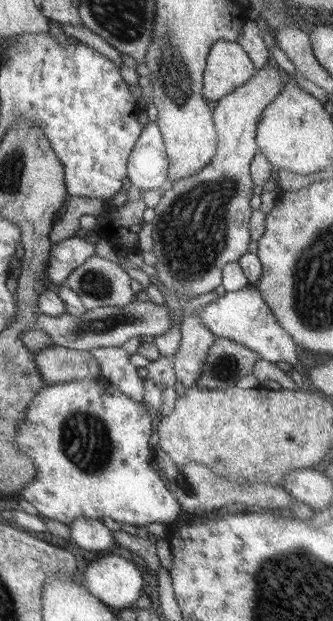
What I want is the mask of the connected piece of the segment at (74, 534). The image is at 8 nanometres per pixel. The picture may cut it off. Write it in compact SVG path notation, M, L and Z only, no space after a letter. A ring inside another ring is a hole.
M80 517L71 522L71 540L86 550L108 550L116 546L112 530L109 530L100 520Z

